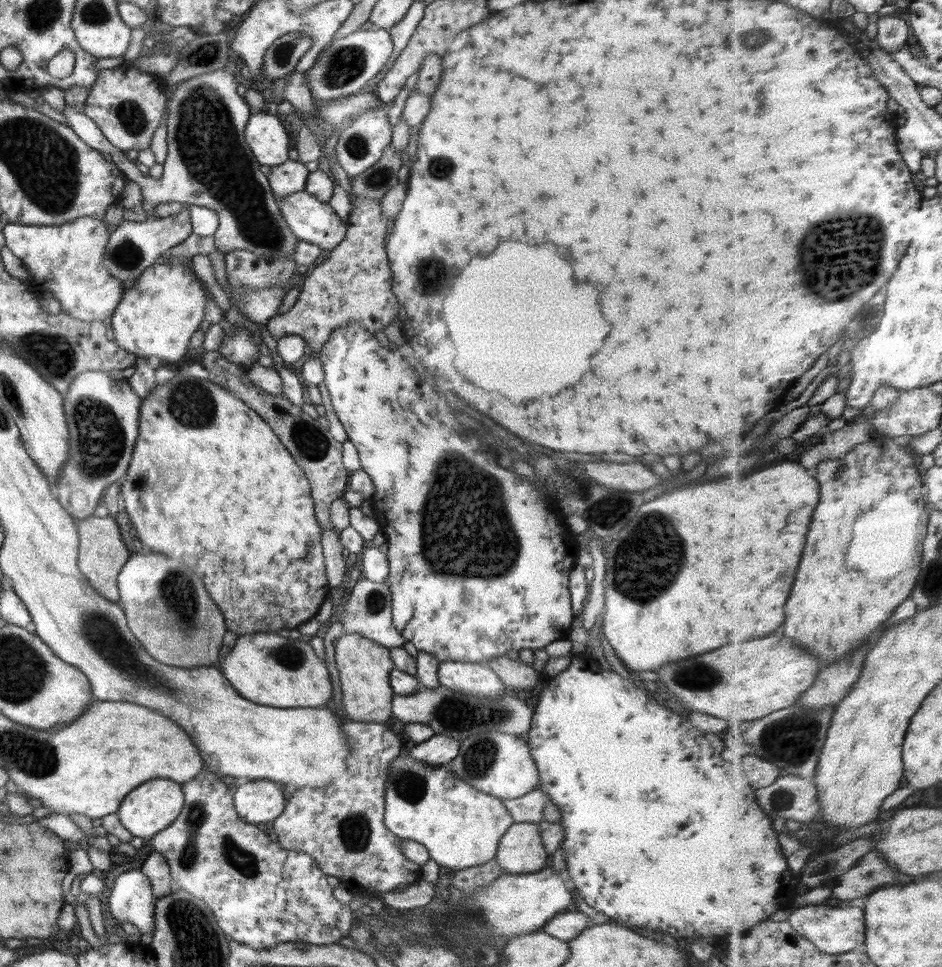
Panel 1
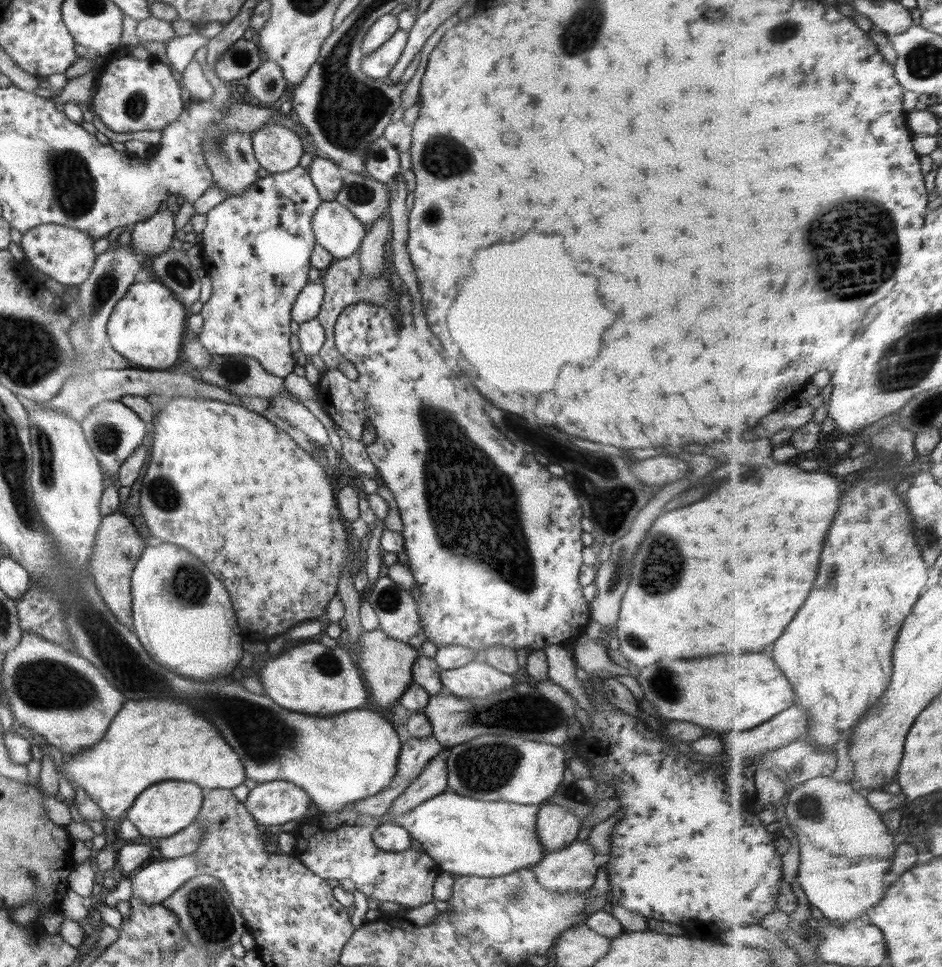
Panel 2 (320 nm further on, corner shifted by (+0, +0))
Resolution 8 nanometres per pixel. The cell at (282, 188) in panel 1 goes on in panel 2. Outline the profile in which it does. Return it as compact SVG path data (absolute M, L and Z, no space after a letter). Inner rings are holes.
M298 165L288 172L259 178L240 198L227 197L205 214L206 227L199 235L202 236L204 271L212 280L212 294L200 312L203 325L197 339L208 352L255 358L266 372L280 378L294 373L296 364L290 348L291 310L309 280L311 254L317 243L312 217L321 201L308 168Z

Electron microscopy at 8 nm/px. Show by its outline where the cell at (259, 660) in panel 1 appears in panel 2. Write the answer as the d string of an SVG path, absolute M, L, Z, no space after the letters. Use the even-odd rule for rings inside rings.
M308 641L285 654L268 656L268 662L256 674L276 704L302 714L334 716L360 708L368 698L360 670L344 646L330 648L321 642Z

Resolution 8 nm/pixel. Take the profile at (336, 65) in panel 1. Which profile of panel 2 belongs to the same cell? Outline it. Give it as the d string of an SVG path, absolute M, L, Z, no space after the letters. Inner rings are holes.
M399 28L382 46L363 56L360 70L372 80L384 80L400 59L408 39L408 32Z

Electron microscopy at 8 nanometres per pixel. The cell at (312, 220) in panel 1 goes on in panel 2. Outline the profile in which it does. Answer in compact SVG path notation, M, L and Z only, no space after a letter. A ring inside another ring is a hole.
M335 200L321 201L312 217L312 228L316 242L335 259L352 256L367 233L352 211Z

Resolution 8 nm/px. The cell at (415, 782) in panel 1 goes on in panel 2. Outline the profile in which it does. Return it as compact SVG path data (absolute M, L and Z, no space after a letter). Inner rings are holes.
M444 791L404 815L394 817L386 812L379 820L405 828L442 872L490 878L530 868L543 858L545 852L536 830L539 808L539 805L484 801Z

